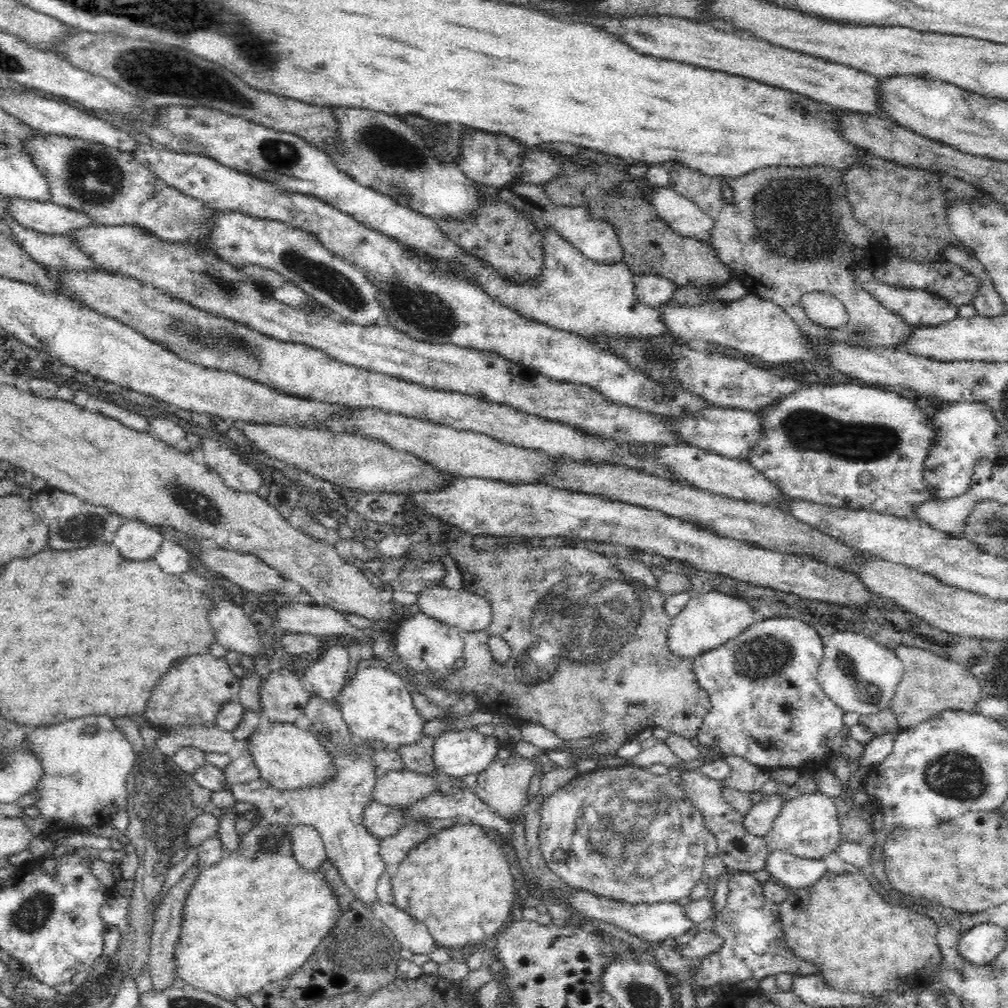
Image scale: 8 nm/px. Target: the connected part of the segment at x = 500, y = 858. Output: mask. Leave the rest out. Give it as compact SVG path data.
M463 821L451 827L441 829L438 833L434 833L428 837L414 850L410 850L408 857L404 858L404 861L400 862L400 865L392 869L391 884L394 894L393 899L395 900L394 904L399 910L402 910L404 913L412 916L416 921L424 924L441 948L454 952L464 948L464 946L488 946L493 944L497 940L498 934L503 932L505 929L504 924L506 925L506 920L508 920L510 913L517 913L516 907L519 905L517 900L518 889L514 889L514 876L512 874L508 858L506 858L506 854L502 850L501 842L495 842L494 837L490 837L481 826Z

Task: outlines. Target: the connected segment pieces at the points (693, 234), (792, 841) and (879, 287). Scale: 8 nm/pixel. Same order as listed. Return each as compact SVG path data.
M651 186L651 191L643 191L643 194L656 207L660 218L680 237L694 238L710 247L714 246L711 232L715 222L692 199L678 194L669 186Z
M820 792L802 794L790 799L774 819L766 839L770 851L785 851L803 858L821 859L837 850L841 842L841 818L836 803L830 796Z
M853 270L853 276L860 286L868 291L872 298L878 300L881 305L884 305L888 310L891 310L894 314L900 315L906 322L912 325L930 325L938 326L944 323L950 322L958 317L958 309L952 306L952 303L936 297L936 295L926 291L926 290L916 290L916 289L905 289L890 286L878 278L872 276L870 270Z

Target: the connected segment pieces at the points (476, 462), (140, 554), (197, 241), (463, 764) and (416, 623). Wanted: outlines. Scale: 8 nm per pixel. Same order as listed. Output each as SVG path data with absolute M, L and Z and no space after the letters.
M356 409L355 412L359 412L359 420L354 422L354 425L348 421L330 421L328 426L318 428L354 433L352 426L360 426L360 431L364 431L364 437L383 442L399 451L406 451L454 477L470 476L496 479L506 483L538 484L550 480L559 473L558 459L541 450L508 445L486 434L455 430L400 414L386 414L372 409Z
M137 519L124 520L113 539L113 545L124 558L144 560L153 558L163 543L163 533L153 530Z
M40 134L27 142L35 165L51 183L51 201L90 214L106 226L128 225L144 229L162 241L192 245L208 256L223 260L214 247L217 211L198 198L168 186L132 153L122 153L84 139Z
M472 729L441 734L435 737L434 744L435 767L451 777L479 775L484 772L495 764L499 757L499 750L504 745L494 734L486 736Z
M419 612L401 623L394 644L402 663L425 675L430 683L434 679L448 674L456 666L456 662L463 657L464 645L465 637L461 629L444 624L423 612Z

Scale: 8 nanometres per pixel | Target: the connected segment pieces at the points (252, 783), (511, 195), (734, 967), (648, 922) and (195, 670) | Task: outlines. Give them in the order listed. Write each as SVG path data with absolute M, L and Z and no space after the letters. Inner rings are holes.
M315 733L319 741L335 755L335 762L338 763L339 777L334 781L328 781L324 785L316 785L311 789L302 790L278 790L272 788L269 782L264 779L249 780L248 782L238 783L231 786L230 791L236 797L237 802L248 802L258 808L260 818L266 823L270 824L287 824L290 826L298 826L302 824L309 824L315 826L321 832L321 837L324 840L327 858L336 864L339 874L342 876L343 882L352 890L352 893L357 896L358 900L362 901L367 908L372 910L376 903L380 903L378 894L376 894L376 887L380 876L384 871L389 871L389 867L384 863L384 856L380 855L382 850L382 838L378 838L372 834L364 822L363 816L367 806L375 801L375 784L376 777L374 777L374 761L370 757L370 752L373 748L365 746L362 741L357 740L355 752L357 757L350 757L350 755L342 755L338 751L338 747L334 743L328 741L326 737L322 737L320 733Z
M532 183L515 184L513 190L502 189L499 198L504 202L510 202L517 210L527 211L535 218L535 223L539 229L544 231L544 226L555 226L555 229L571 242L582 254L588 258L599 259L600 262L618 262L623 260L622 247L618 242L618 237L612 229L612 225L602 221L602 219L592 219L588 207L583 206L556 206L544 192L542 186Z
M732 872L727 904L720 910L713 926L715 934L725 938L725 941L717 953L701 957L700 967L693 968L697 987L714 988L716 983L737 986L749 979L760 982L766 976L776 976L782 972L795 976L822 975L817 964L796 956L787 947L780 910L781 904L766 899L762 884L753 873Z
M576 891L574 897L569 898L569 903L578 914L582 914L590 920L604 921L646 941L672 942L678 936L682 936L682 934L686 934L690 930L695 930L698 925L688 918L686 906L680 906L680 904L673 902L656 905L626 906L626 902L624 902L624 905L621 905L618 901L596 898L592 894Z
M210 653L184 657L175 665L152 690L140 718L159 731L164 728L210 729L216 726L222 705L238 700L241 679L232 674L231 665L225 659Z

